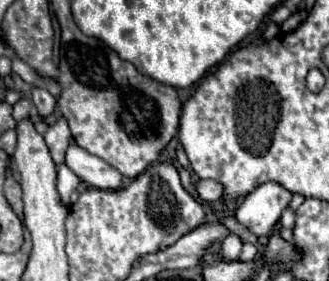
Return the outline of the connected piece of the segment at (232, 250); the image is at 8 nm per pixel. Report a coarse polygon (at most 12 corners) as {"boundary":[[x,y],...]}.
{"boundary":[[229,233],[221,251],[227,261],[239,259],[241,237],[237,233]]}

